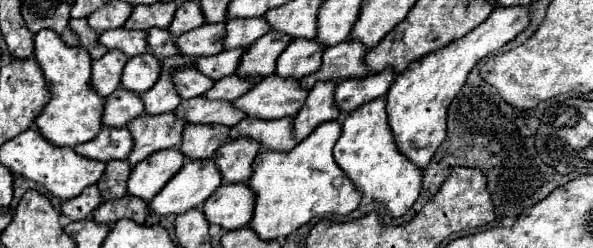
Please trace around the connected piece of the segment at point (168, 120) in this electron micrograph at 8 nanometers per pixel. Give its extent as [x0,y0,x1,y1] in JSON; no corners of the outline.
[128,112,184,166]

